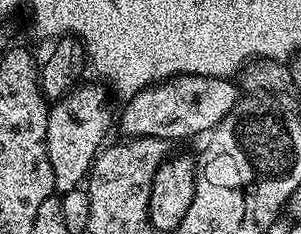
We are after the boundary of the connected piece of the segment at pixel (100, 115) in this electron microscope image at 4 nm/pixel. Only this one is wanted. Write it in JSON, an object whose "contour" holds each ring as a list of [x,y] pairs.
{"contour":[[[81,82],[72,88],[70,94],[53,102],[48,108],[46,153],[50,157],[50,169],[54,169],[57,192],[77,190],[87,180],[96,156],[105,146],[108,126],[111,123],[113,126],[114,111],[112,115],[112,103],[108,100],[109,88],[96,83]]]}

